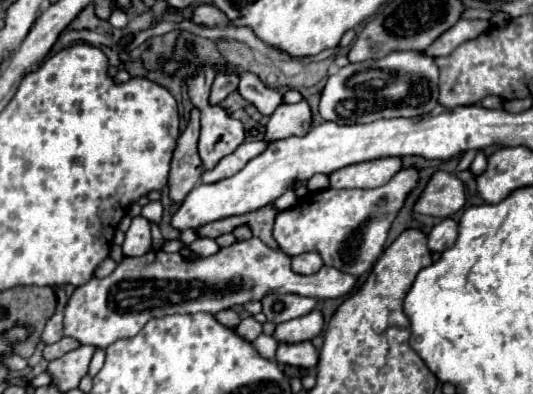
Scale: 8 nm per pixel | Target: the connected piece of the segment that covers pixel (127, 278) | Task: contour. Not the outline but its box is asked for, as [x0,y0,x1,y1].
[64,237,356,349]

